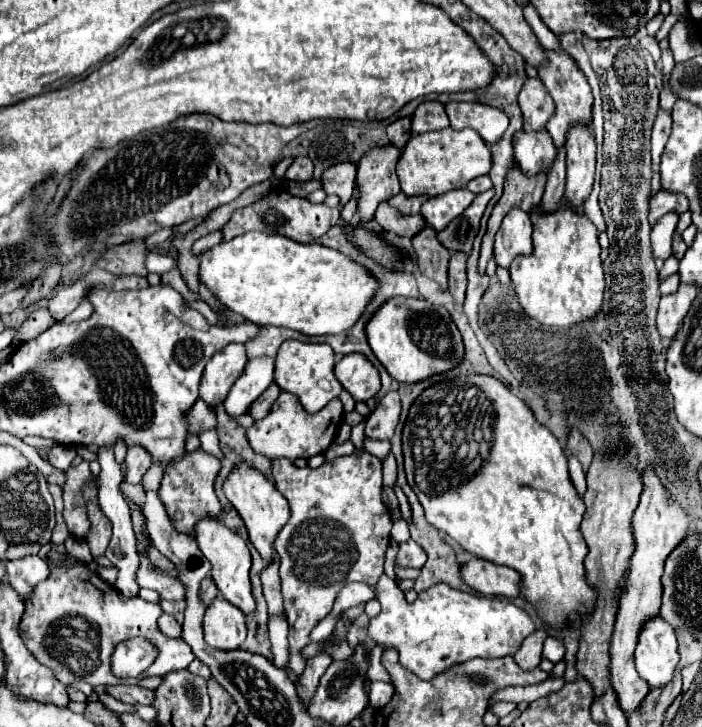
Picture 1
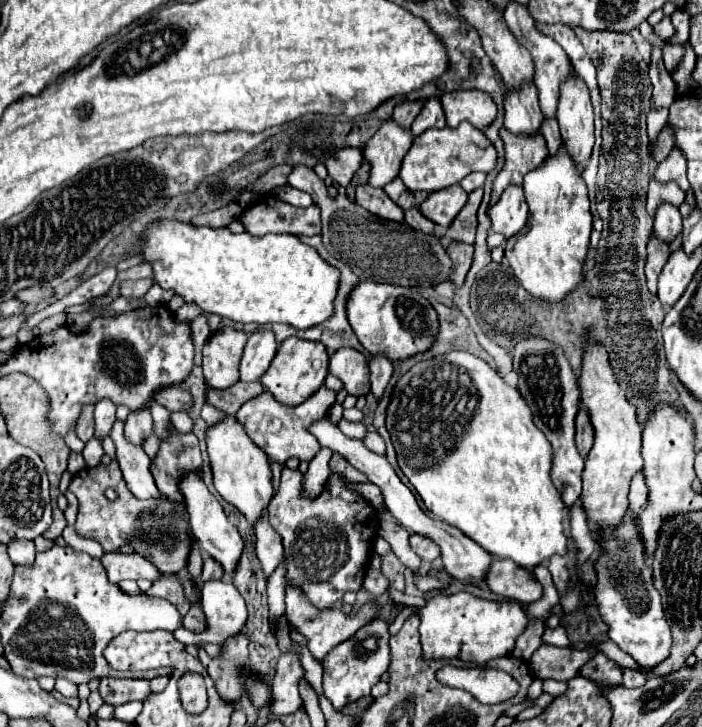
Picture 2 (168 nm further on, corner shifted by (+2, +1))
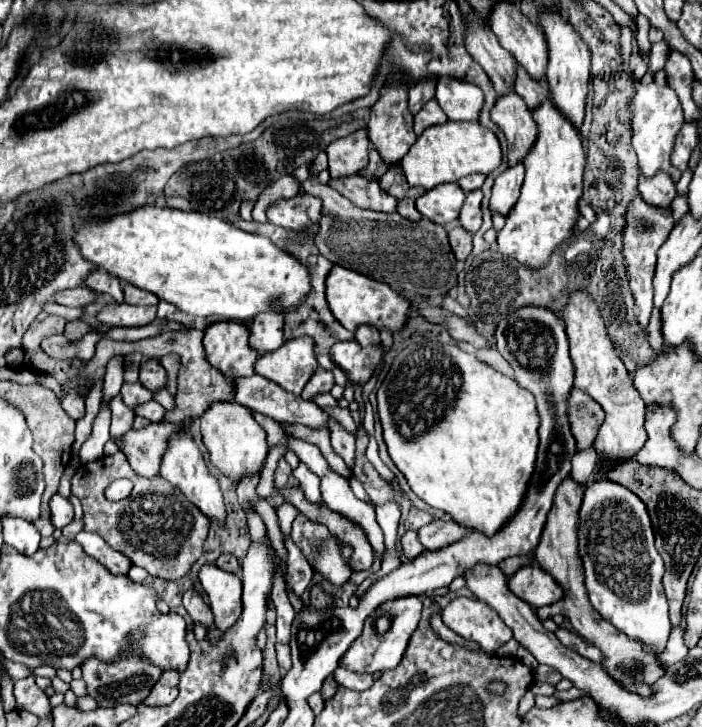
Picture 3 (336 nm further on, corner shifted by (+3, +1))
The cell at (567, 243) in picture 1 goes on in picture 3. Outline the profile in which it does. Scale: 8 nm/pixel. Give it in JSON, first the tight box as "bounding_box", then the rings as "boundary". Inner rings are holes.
{"bounding_box":[497,100,585,270],"boundary":[[[551,100],[537,108],[533,118],[539,126],[539,138],[525,158],[521,196],[517,208],[509,212],[503,230],[497,234],[497,246],[503,256],[515,258],[529,270],[541,270],[549,264],[553,252],[575,236],[573,230],[579,218],[577,202],[583,194],[585,150],[579,132],[557,112]]]}

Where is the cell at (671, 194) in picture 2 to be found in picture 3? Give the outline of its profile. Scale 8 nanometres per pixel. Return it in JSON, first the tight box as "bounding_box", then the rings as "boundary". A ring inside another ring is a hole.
{"bounding_box":[631,82,685,184],"boundary":[[[639,82],[639,84],[635,84],[635,88],[637,88],[637,92],[633,96],[633,106],[631,106],[631,126],[633,126],[633,148],[639,158],[641,174],[651,178],[659,172],[665,172],[677,184],[681,178],[681,172],[677,168],[673,168],[669,162],[669,154],[673,150],[675,136],[679,134],[679,130],[685,124],[677,94],[669,86],[649,88]]]}

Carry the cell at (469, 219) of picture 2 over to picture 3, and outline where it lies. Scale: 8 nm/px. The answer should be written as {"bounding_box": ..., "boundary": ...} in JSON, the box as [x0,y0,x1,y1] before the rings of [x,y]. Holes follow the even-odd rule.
{"bounding_box":[459,190,481,232],"boundary":[[[473,190],[467,194],[465,204],[461,208],[459,214],[459,224],[461,228],[465,228],[467,232],[477,232],[481,226],[481,190]]]}

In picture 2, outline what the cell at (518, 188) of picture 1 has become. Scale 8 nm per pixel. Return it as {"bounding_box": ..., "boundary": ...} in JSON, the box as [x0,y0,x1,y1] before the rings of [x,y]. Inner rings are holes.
{"bounding_box":[492,128,548,204],"boundary":[[[502,128],[500,138],[506,150],[506,164],[494,180],[492,204],[508,184],[522,184],[524,174],[538,168],[548,156],[546,140],[542,134],[510,134],[510,130]]]}

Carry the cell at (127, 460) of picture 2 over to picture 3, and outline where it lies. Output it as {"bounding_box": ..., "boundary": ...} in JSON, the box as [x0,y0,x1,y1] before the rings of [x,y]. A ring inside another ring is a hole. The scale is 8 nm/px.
{"bounding_box":[109,396,135,438],"boundary":[[[121,396],[113,398],[109,404],[111,409],[111,438],[123,438],[133,428],[135,412],[131,412],[123,402]]]}

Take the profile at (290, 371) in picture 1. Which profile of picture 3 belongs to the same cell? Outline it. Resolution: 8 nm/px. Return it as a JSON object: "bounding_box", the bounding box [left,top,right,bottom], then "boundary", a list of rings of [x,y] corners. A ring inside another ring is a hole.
{"bounding_box":[255,336,319,396],"boundary":[[[299,336],[287,340],[281,348],[263,354],[255,364],[255,372],[283,390],[299,396],[311,374],[319,368],[315,354],[315,340],[309,336]]]}

